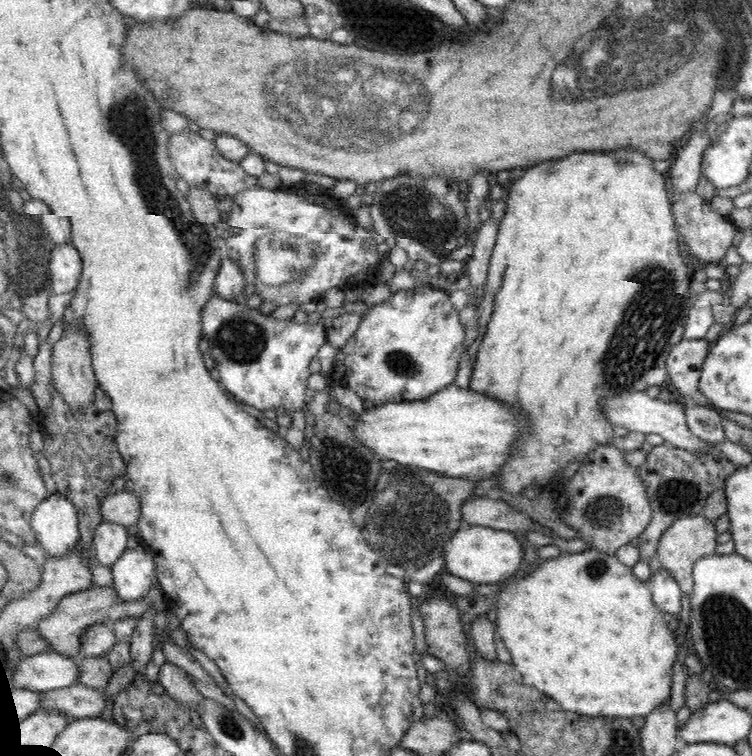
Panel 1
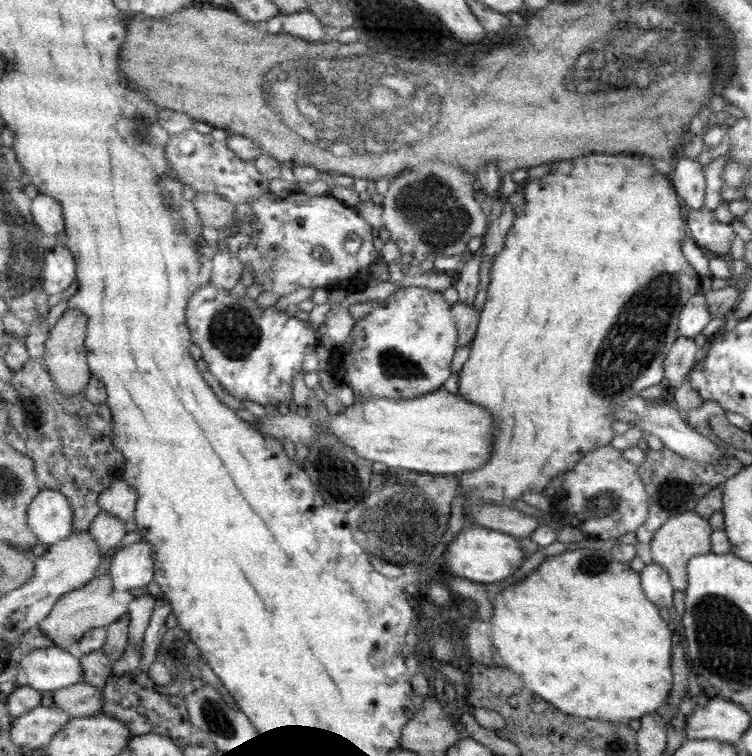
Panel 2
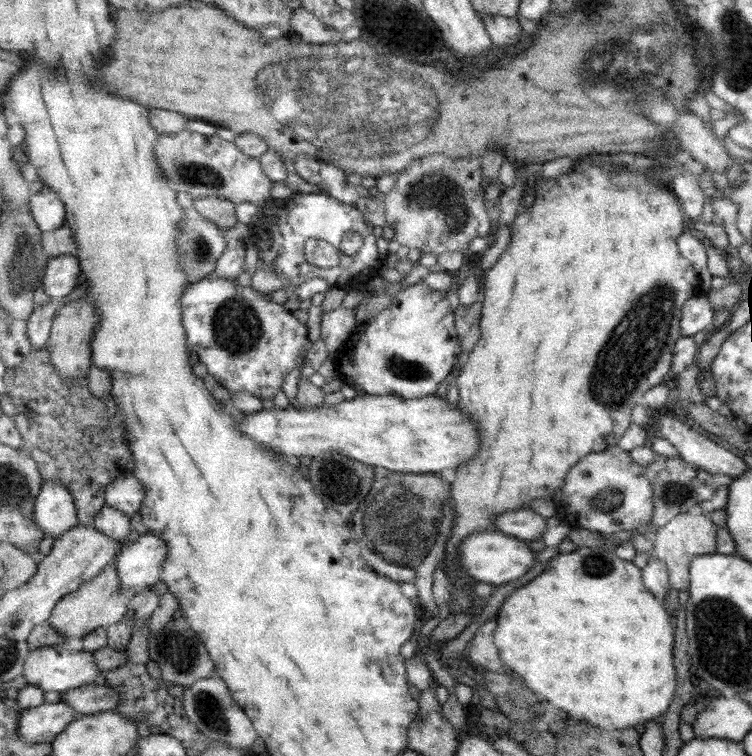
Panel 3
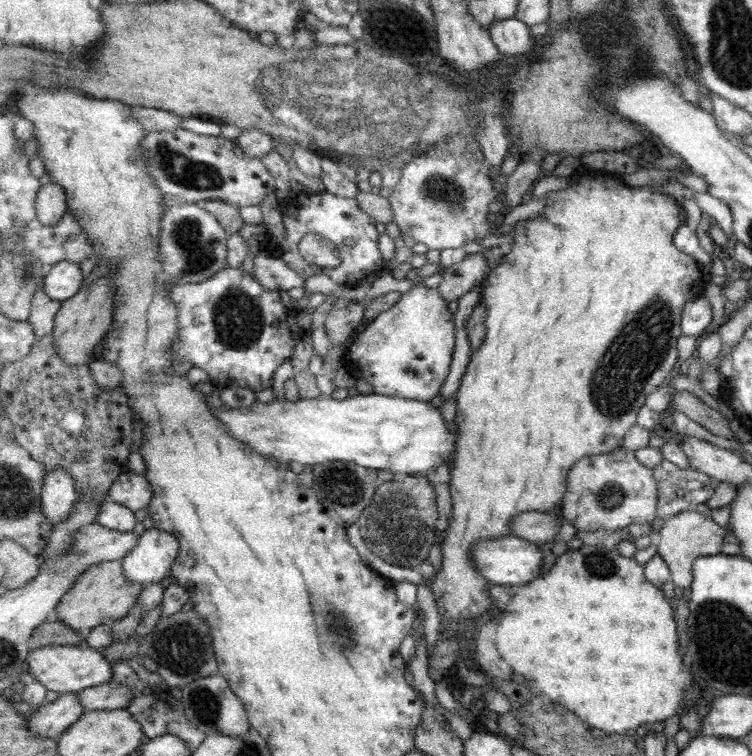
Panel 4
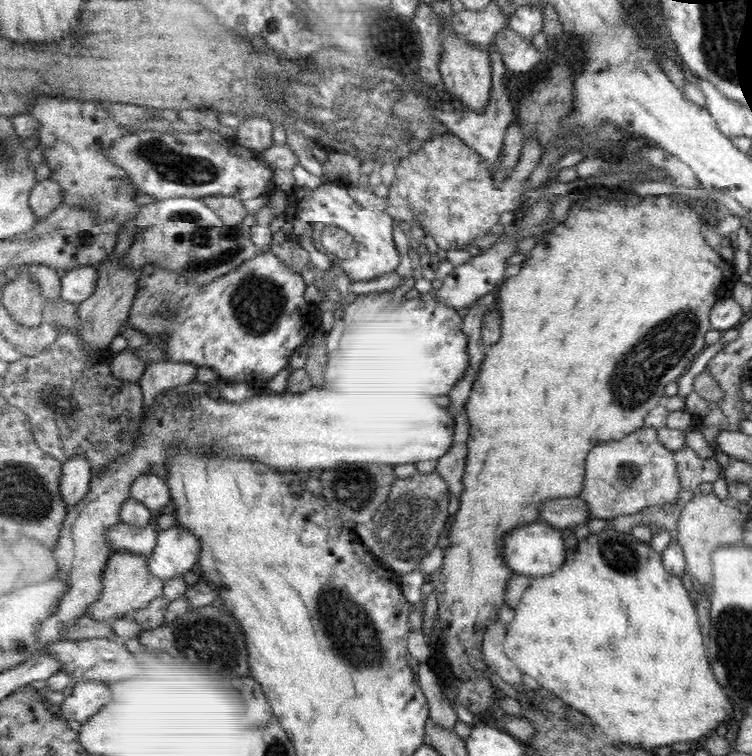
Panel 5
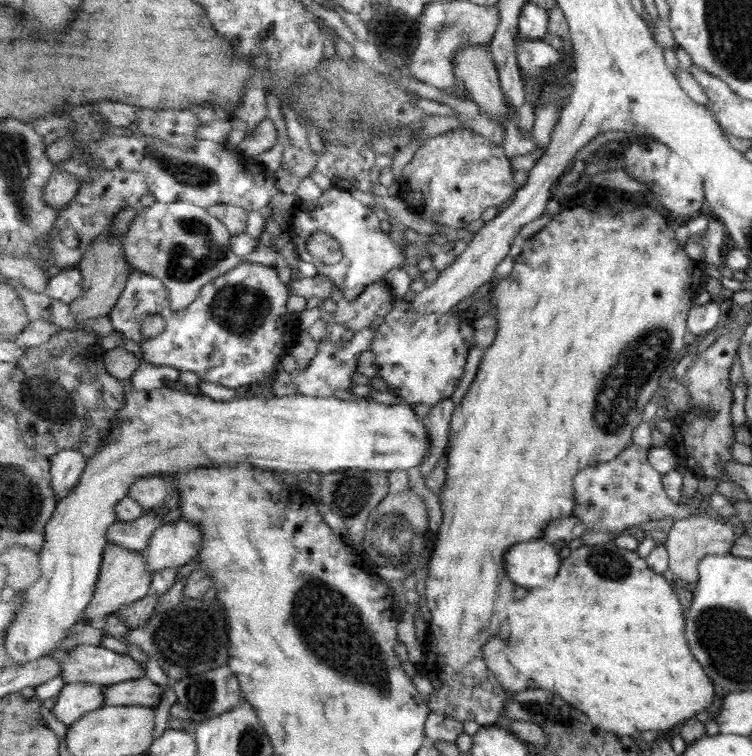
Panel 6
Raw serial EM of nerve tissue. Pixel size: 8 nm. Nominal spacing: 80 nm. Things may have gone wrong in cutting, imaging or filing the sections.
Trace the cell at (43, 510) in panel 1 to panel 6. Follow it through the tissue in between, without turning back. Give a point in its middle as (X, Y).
(68, 467)

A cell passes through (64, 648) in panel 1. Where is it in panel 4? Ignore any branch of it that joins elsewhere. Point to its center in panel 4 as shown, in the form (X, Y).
(103, 595)

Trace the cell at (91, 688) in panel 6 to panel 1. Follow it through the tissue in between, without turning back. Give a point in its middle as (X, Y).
(38, 734)

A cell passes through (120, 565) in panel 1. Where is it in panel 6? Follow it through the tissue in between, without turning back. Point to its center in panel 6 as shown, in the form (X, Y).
(176, 544)

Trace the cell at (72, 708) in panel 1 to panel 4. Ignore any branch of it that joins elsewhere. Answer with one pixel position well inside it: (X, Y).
(111, 696)

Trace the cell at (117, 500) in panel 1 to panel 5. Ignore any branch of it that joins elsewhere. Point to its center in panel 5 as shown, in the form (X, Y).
(150, 490)

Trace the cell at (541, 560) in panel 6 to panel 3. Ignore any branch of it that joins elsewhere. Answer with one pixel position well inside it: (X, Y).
(493, 558)

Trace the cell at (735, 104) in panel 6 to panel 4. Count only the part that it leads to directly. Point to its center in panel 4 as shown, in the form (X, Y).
(731, 119)

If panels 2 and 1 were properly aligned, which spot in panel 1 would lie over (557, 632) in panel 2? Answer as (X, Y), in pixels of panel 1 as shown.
(565, 633)

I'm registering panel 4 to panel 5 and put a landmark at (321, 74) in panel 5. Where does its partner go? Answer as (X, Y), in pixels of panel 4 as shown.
(325, 75)

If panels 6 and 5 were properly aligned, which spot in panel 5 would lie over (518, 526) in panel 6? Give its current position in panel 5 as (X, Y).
(533, 509)

